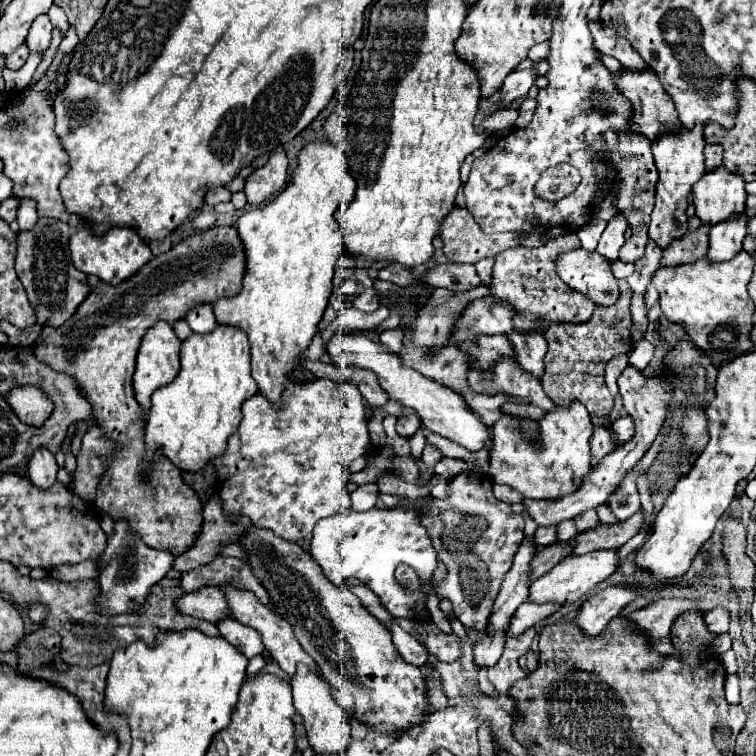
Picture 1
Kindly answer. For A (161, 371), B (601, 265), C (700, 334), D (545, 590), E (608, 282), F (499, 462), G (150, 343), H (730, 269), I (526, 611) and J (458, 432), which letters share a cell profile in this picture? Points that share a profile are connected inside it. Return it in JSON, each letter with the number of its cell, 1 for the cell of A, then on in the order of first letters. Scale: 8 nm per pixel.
{"A":1,"B":2,"C":3,"D":4,"E":2,"F":5,"G":1,"H":3,"I":6,"J":7}

